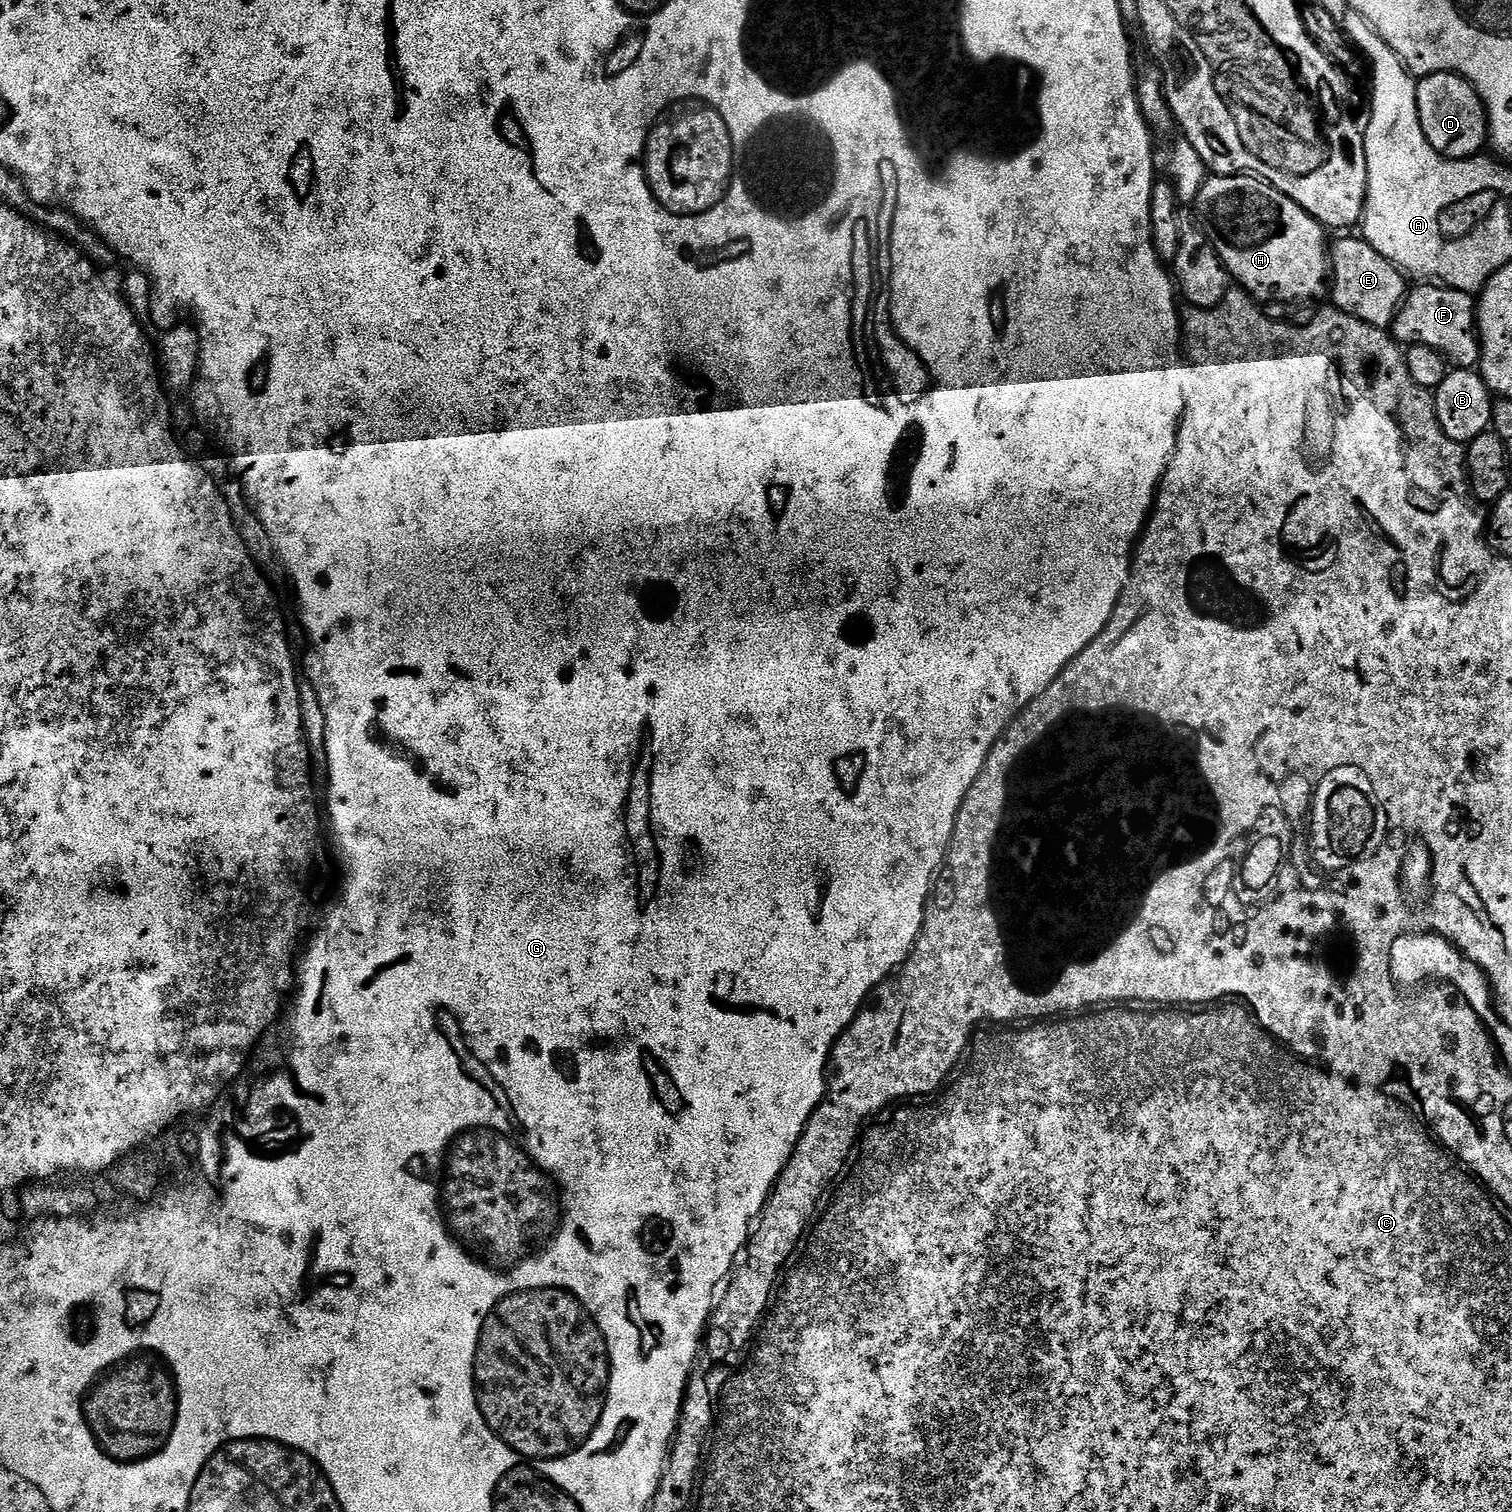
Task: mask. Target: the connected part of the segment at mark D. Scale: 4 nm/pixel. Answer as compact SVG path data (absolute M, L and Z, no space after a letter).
M1436 72L1433 76L1425 76L1416 85L1416 101L1418 118L1422 122L1422 134L1426 134L1426 142L1430 142L1430 146L1434 146L1438 154L1448 160L1467 160L1468 157L1481 155L1485 151L1490 140L1488 114L1484 111L1480 95L1466 78L1457 76L1455 72Z

